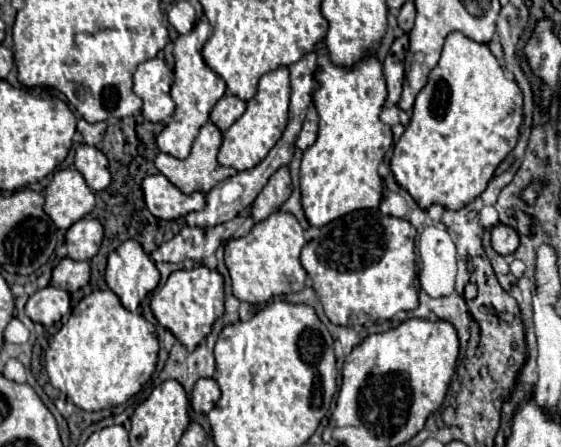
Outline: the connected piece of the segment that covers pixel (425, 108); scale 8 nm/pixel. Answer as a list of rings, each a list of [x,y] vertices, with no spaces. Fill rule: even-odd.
[[[452,32],[428,84],[418,92],[410,124],[394,146],[390,168],[420,208],[440,204],[460,210],[484,192],[498,164],[518,142],[522,90],[510,80],[488,44]]]

